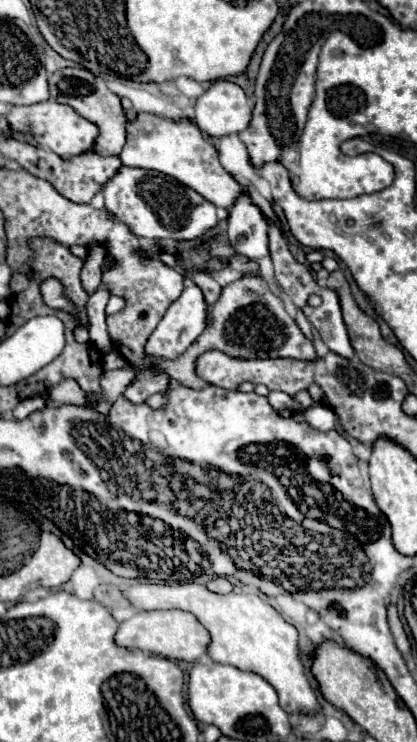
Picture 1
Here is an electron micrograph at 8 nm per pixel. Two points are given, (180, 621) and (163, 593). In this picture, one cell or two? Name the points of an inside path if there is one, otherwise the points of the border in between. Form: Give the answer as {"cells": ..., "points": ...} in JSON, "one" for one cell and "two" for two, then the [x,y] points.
{"cells":"two","points":[[136,612],[178,609],[194,614],[211,634],[211,644],[207,649],[207,658]]}

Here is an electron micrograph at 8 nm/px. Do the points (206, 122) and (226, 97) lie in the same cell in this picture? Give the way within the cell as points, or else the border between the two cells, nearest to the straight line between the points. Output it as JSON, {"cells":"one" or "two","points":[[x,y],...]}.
{"cells":"one","points":[[222,113]]}

